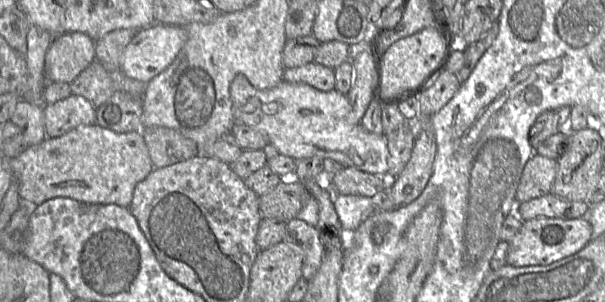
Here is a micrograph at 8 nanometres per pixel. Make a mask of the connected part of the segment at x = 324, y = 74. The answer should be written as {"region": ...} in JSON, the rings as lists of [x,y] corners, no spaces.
{"region":[[[315,62],[285,69],[283,80],[289,83],[305,83],[321,91],[335,89],[334,69]]]}

